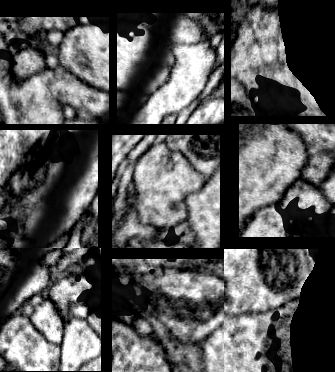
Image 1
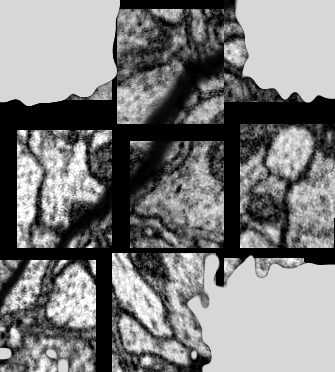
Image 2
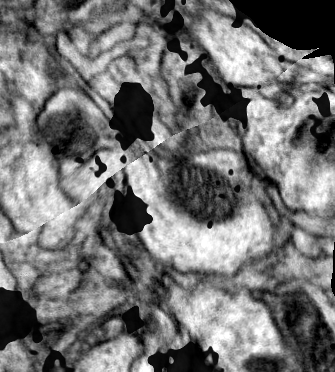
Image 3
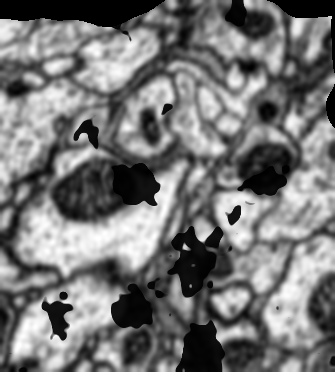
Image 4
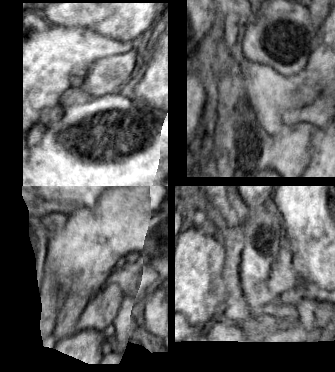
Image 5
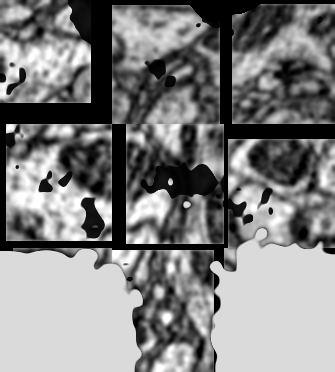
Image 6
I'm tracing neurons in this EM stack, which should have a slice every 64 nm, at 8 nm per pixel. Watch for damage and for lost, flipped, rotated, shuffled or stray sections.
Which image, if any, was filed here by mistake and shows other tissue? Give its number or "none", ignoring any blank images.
2

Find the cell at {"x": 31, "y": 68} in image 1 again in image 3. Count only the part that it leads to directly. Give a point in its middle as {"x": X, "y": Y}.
{"x": 284, "y": 99}

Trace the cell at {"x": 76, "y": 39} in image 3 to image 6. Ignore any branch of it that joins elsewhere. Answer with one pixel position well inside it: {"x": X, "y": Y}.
{"x": 269, "y": 82}

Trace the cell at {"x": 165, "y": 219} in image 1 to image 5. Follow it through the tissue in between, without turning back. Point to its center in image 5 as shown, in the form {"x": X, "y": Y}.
{"x": 270, "y": 94}

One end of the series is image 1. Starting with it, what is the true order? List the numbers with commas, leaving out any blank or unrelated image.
1, 3, 4, 5, 6

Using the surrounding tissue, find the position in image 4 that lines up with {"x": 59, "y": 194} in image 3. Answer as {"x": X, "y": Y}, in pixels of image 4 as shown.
{"x": 272, "y": 213}

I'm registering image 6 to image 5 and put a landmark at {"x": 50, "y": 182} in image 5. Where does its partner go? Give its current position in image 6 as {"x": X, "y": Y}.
{"x": 53, "y": 205}

